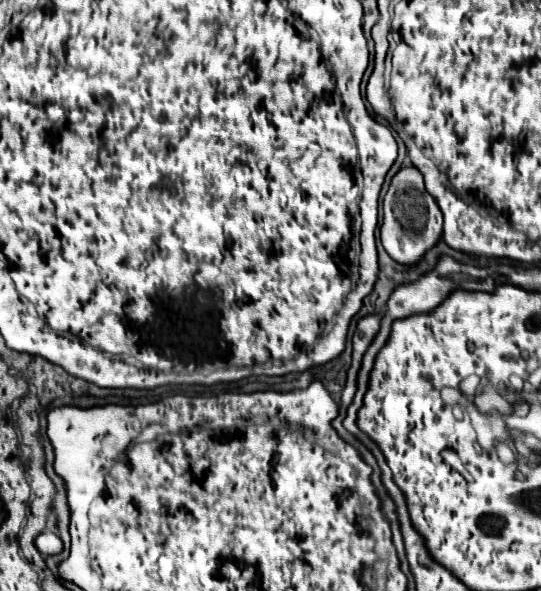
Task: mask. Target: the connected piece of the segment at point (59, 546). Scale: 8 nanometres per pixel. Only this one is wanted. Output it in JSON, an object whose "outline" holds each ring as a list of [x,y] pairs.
{"outline":[[[44,531],[36,537],[36,547],[42,555],[58,555],[62,549],[64,549],[64,543],[62,539],[56,535],[56,533],[50,533],[50,531]]]}

